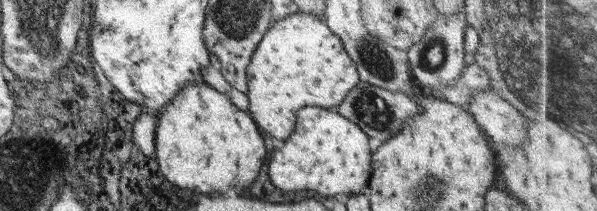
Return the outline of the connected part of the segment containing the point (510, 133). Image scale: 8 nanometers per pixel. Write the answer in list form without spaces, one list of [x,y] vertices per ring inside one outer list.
[[[493,88],[475,93],[467,110],[493,143],[517,147],[523,143],[523,137],[527,137],[525,117]]]

